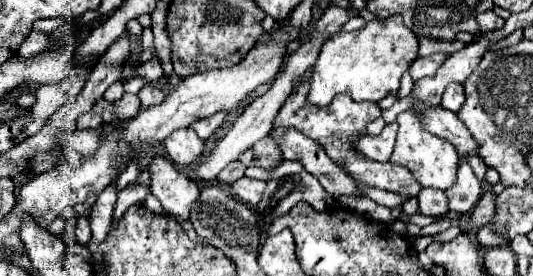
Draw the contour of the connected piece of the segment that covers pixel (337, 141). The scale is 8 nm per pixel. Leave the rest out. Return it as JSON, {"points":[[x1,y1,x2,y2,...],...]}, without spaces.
{"points":[[300,82,298,88,292,90,292,94,288,96,288,102,284,102,284,106,280,108,276,120,274,120,274,128,276,126,286,126,286,128,294,128,298,132,302,132,304,136,312,138,314,142,318,142,326,154,338,164,342,166,354,180,378,188,378,190,386,190,386,192,396,192,400,196,416,196,420,192,420,186,416,186,416,180,412,178,412,174,408,174,408,170,404,170,402,166,396,164,382,164,376,160,366,158,364,154,360,154,354,146,356,142,366,134,366,124,376,120,380,116,380,108,376,104,370,102,354,102,352,98,348,98,346,94,338,94,334,96,334,100,328,106,314,106,308,100,308,82]]}

